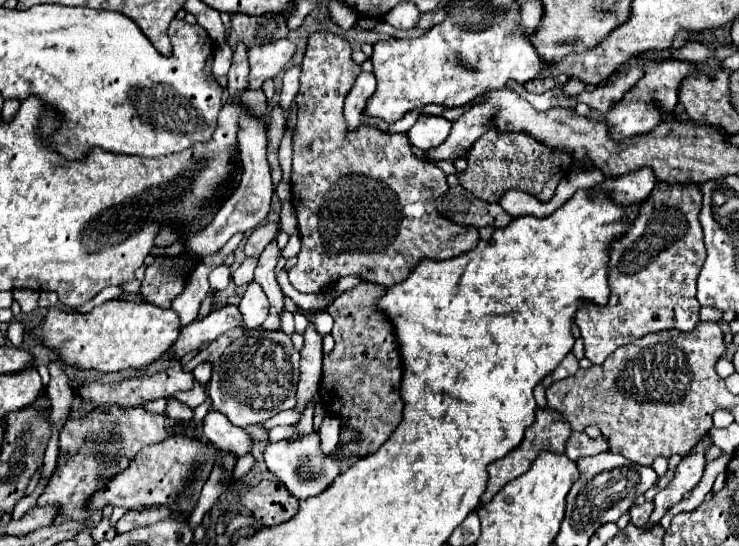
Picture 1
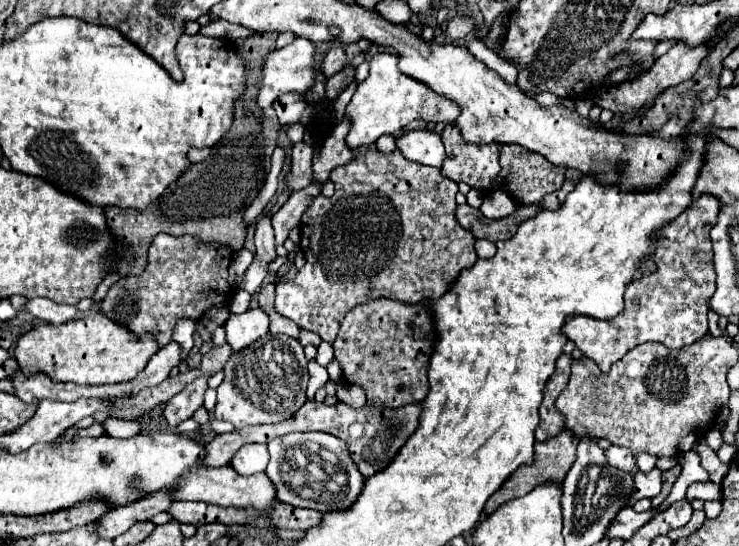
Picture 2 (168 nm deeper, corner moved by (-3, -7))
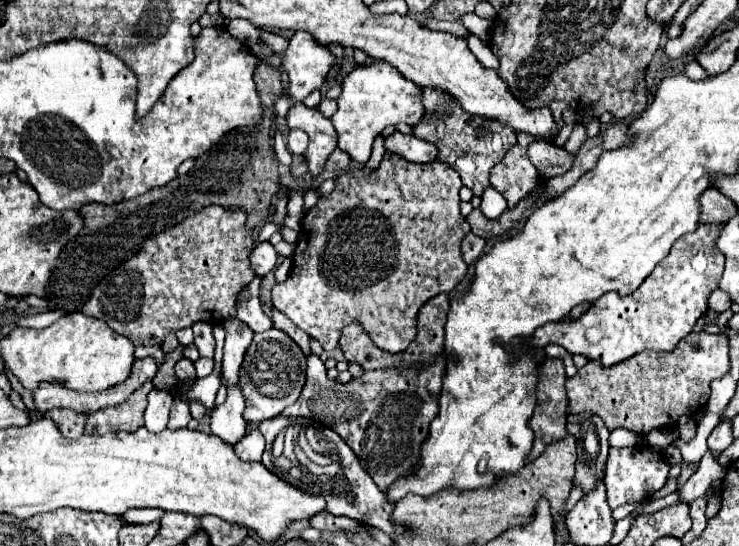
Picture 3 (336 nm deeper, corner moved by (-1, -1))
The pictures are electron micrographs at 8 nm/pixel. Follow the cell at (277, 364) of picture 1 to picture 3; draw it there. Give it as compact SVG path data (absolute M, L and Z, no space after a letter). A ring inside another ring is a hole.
M278 328L254 334L250 348L246 350L242 368L240 368L240 386L246 398L244 420L262 422L282 414L282 410L294 404L304 388L306 380L306 356L298 344Z

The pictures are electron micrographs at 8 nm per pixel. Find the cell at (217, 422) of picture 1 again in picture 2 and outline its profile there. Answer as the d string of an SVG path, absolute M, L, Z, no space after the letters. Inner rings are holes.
M246 444L230 460L230 466L244 476L264 472L266 464L268 464L266 444Z

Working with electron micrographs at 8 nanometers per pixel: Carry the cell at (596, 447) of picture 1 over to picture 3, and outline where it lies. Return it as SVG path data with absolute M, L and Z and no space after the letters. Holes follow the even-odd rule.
M610 448L608 454L608 462L606 462L606 476L604 476L604 484L606 484L606 498L610 508L618 508L622 504L636 504L636 502L644 502L648 498L652 498L654 492L658 492L666 480L668 480L668 472L670 472L670 464L666 460L666 456L662 456L660 452L652 450L652 448Z

